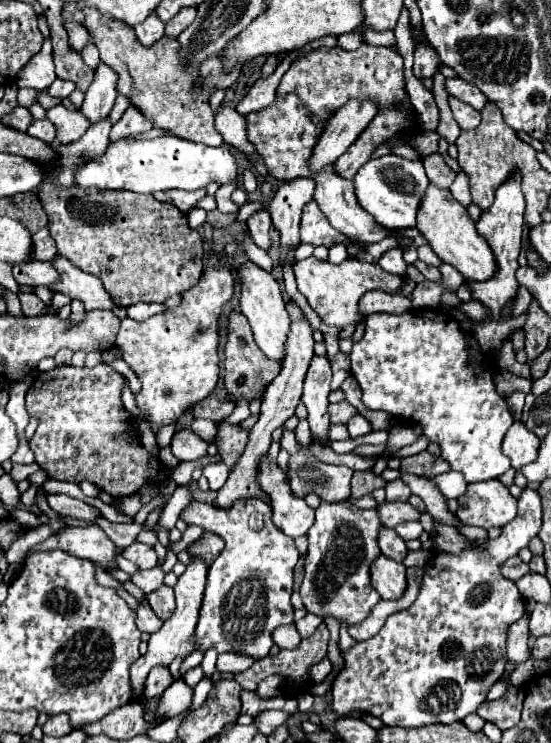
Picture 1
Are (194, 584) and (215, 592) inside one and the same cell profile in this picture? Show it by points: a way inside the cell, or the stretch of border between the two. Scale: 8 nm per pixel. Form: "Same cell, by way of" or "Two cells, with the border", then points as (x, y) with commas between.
Two cells, with the border (193, 651), (193, 635), (195, 634), (195, 629), (199, 620), (199, 613), (202, 605), (203, 595), (205, 592), (205, 585), (207, 582), (209, 567)

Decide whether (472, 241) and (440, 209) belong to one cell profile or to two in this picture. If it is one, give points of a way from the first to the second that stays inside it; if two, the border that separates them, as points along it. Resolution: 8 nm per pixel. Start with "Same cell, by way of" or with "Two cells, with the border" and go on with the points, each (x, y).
Same cell, by way of (457, 222)

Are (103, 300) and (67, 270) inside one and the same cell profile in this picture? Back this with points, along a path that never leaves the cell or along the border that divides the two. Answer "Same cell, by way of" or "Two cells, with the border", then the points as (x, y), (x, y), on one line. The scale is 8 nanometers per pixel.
Same cell, by way of (87, 282)

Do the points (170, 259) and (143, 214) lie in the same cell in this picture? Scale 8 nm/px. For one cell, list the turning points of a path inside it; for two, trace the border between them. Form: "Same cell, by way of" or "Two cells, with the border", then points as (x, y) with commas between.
Same cell, by way of (152, 240)

